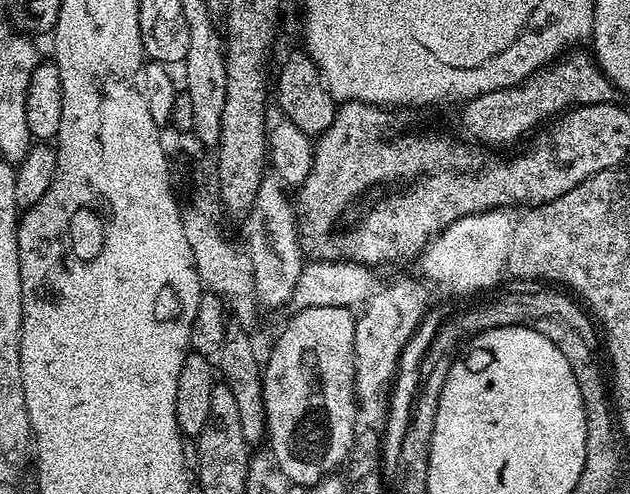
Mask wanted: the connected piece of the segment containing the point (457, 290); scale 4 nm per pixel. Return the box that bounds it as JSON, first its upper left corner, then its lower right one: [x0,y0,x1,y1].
[418,207,518,294]

